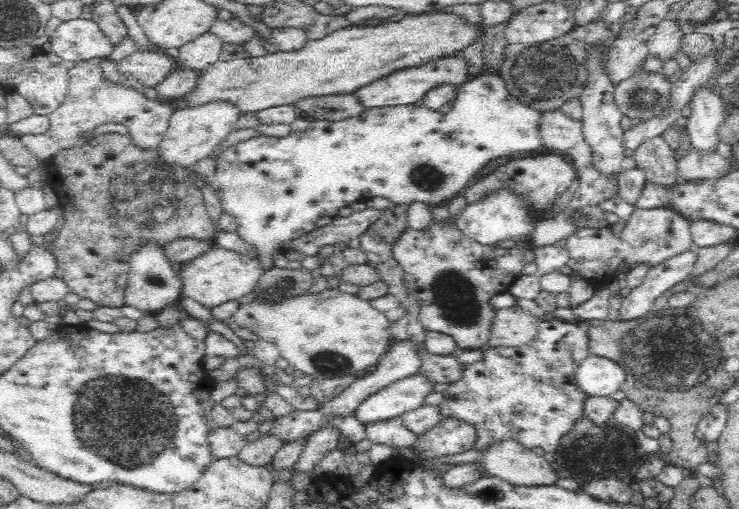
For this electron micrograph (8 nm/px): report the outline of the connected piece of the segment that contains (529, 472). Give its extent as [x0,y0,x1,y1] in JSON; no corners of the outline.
[479,439,558,486]

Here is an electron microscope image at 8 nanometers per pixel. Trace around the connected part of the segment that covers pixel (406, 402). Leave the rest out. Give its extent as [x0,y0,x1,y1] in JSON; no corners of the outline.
[355,373,434,424]

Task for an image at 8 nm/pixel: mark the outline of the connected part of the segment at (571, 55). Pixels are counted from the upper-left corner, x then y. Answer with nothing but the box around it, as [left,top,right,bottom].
[498,18,622,113]

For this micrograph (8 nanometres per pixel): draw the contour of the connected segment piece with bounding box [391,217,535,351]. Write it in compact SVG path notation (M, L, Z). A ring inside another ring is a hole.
M456 218L432 219L422 230L407 228L392 243L391 251L398 265L404 270L404 284L409 294L418 301L419 321L427 331L447 334L454 338L458 351L486 348L492 336L492 322L497 308L490 300L498 294L509 292L509 288L520 277L528 264L535 262L532 248L519 247L503 250L496 245L482 245L465 237L456 224Z

